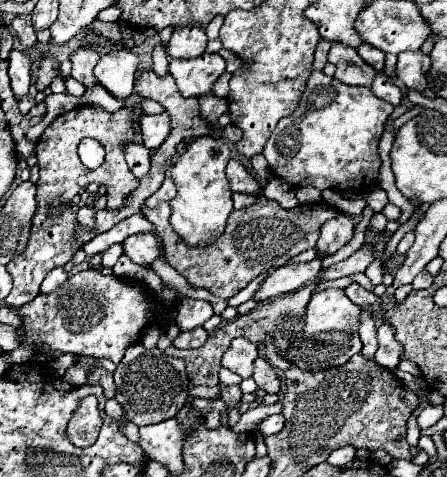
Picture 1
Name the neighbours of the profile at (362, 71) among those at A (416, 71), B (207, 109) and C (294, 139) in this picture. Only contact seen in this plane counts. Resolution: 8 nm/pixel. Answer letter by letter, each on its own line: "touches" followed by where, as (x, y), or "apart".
A: apart
B: apart
C: touches (349, 83)

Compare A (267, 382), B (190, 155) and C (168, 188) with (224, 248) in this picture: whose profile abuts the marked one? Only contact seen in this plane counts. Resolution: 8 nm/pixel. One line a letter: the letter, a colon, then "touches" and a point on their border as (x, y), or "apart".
A: apart
B: touches (191, 245)
C: touches (156, 206)

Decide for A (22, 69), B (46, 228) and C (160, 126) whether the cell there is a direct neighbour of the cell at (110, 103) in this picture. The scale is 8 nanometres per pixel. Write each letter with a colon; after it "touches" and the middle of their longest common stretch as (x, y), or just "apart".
A: apart
B: touches (107, 109)
C: apart

